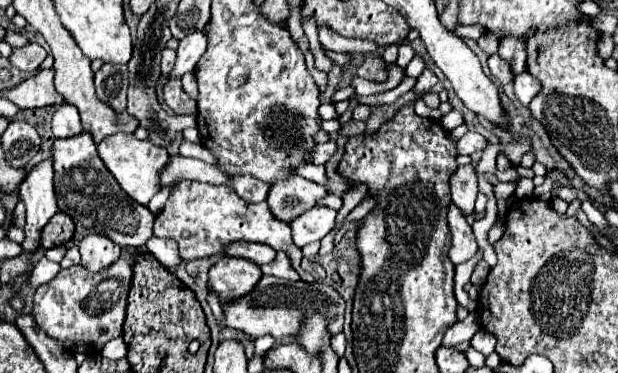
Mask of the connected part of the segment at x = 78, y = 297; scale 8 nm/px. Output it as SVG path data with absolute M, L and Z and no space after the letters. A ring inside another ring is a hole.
M121 256L103 272L89 272L83 266L61 270L51 282L37 288L33 298L33 318L37 326L65 348L81 354L101 352L103 346L117 336L123 336L123 320L127 306L127 292L131 284L131 264ZM99 284L105 286L97 292Z

